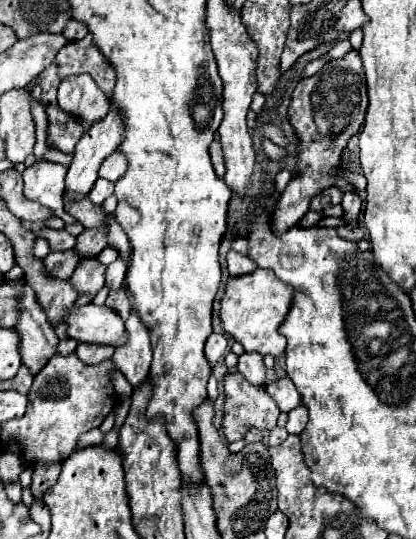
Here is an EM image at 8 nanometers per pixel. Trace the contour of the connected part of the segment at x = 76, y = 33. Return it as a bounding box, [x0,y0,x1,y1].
[62,21,88,41]

